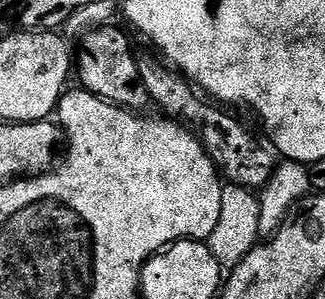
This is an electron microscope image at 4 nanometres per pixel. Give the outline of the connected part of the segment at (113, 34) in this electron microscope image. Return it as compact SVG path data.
M100 27L82 34L83 46L77 49L77 75L78 84L96 97L116 105L122 105L132 111L147 111L152 108L151 96L145 91L139 79L139 63L136 50L131 50L131 41L115 27Z

